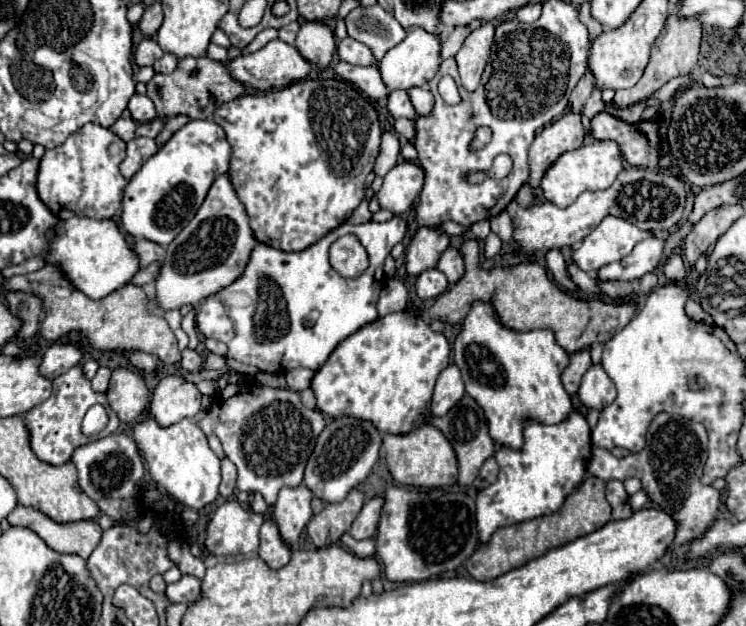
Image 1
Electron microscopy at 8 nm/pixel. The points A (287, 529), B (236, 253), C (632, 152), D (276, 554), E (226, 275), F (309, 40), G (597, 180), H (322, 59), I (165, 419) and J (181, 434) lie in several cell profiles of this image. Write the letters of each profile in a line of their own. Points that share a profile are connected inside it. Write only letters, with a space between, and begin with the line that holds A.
A
B E
C
D
F H
G
I
J

